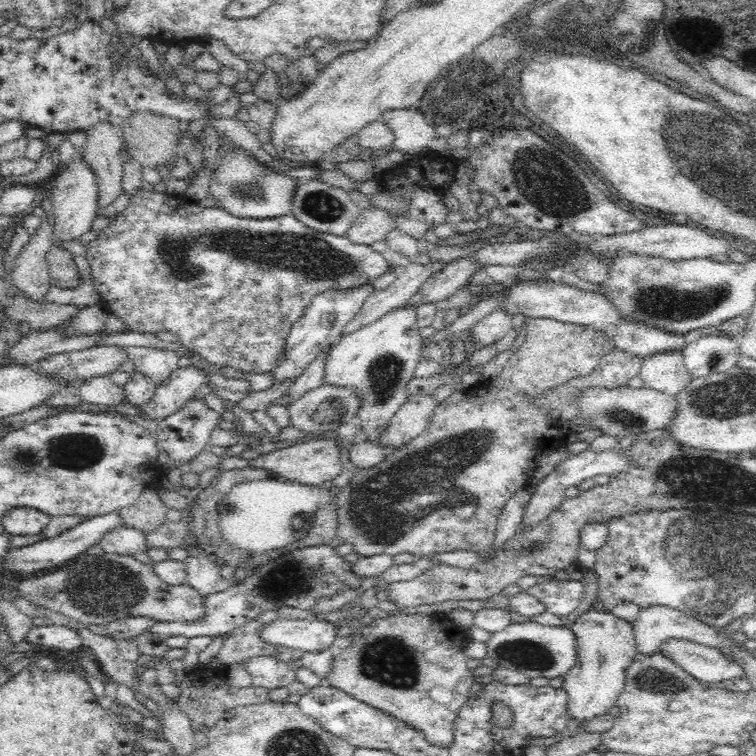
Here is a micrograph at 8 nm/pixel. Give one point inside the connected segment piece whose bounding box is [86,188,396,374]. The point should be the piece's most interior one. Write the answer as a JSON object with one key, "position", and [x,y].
{"position":[231,288]}

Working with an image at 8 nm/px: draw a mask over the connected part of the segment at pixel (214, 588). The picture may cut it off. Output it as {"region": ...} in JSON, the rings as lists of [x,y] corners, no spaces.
{"region":[[[202,548],[190,550],[189,558],[184,561],[187,567],[187,580],[186,584],[200,592],[204,597],[216,592],[222,592],[231,586],[230,580],[226,580],[221,576],[216,562],[213,562],[205,553]]]}

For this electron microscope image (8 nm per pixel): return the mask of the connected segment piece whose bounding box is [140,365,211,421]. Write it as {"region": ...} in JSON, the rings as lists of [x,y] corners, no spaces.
{"region":[[[180,367],[164,382],[157,384],[154,400],[146,406],[140,406],[144,418],[160,421],[173,412],[180,410],[185,403],[194,397],[194,392],[211,383],[208,373],[200,367]]]}

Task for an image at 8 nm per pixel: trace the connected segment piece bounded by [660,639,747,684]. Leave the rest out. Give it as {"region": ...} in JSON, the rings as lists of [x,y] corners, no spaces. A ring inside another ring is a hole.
{"region":[[[686,639],[668,640],[660,649],[684,672],[702,684],[724,680],[743,680],[746,669],[736,659],[728,660],[716,647]]]}

